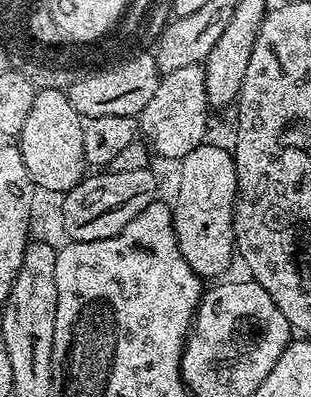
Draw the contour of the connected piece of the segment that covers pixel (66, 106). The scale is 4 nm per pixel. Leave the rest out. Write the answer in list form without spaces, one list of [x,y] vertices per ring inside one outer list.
[[[43,88],[38,91],[35,102],[31,102],[31,115],[23,126],[19,137],[19,147],[23,154],[23,162],[27,166],[27,174],[31,174],[34,185],[45,192],[70,192],[86,175],[87,165],[83,154],[83,117],[71,106],[68,95],[59,88]]]

